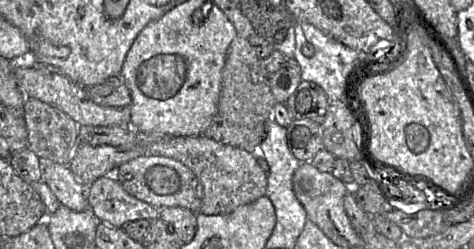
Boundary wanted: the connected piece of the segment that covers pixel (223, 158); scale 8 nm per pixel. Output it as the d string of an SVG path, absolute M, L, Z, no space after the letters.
M203 135L165 137L148 146L147 155L175 159L187 166L202 186L200 213L228 214L239 206L254 202L266 193L267 173L256 159L256 151L216 142Z

